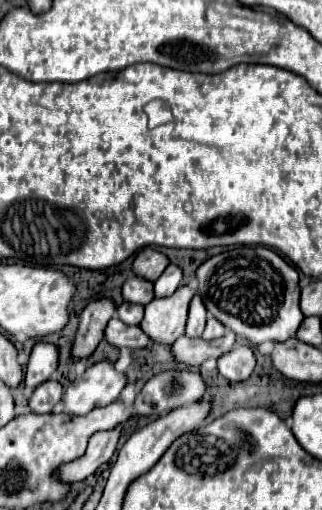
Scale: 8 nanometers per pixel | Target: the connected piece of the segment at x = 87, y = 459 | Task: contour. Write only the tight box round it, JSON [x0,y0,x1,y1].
[59,428,121,482]

